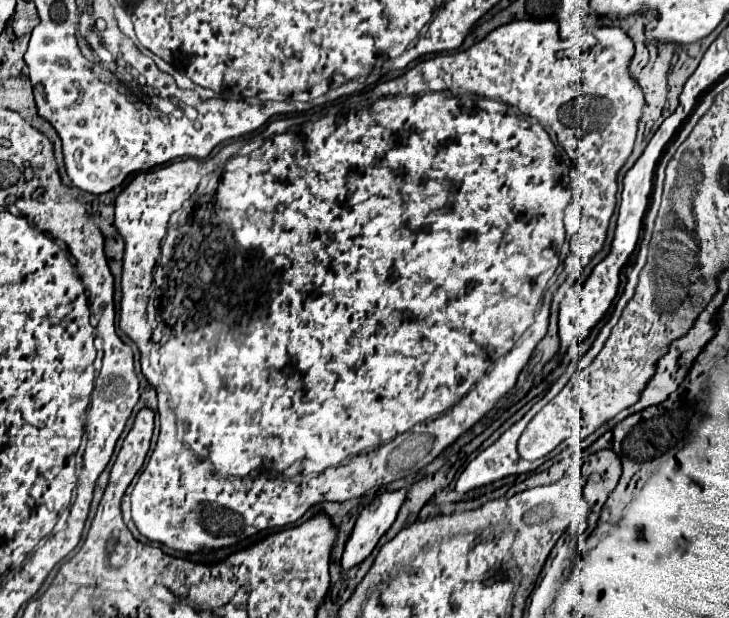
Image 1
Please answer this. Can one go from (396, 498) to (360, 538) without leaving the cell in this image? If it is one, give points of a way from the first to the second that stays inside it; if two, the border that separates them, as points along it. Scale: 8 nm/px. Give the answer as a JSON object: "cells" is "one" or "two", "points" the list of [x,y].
{"cells":"one","points":[[377,518]]}

